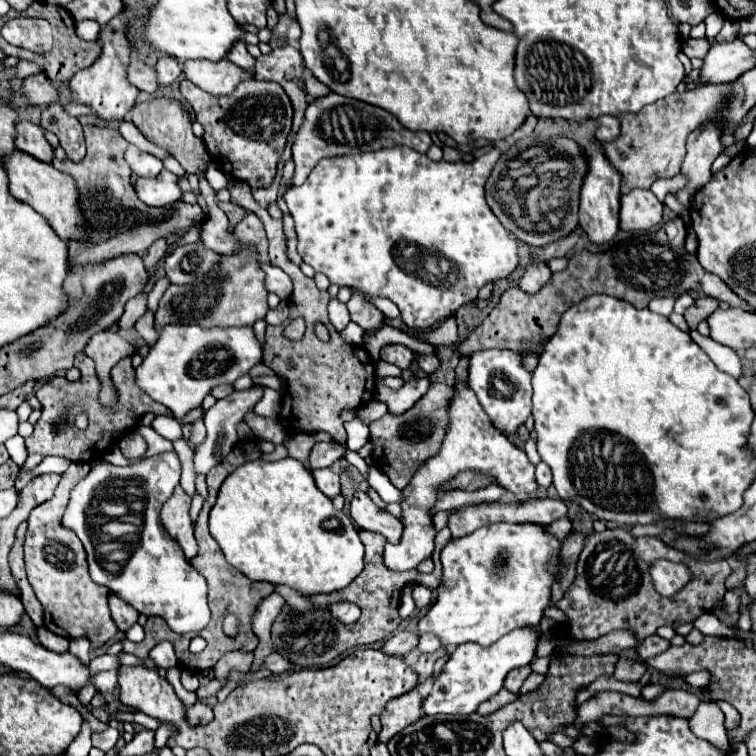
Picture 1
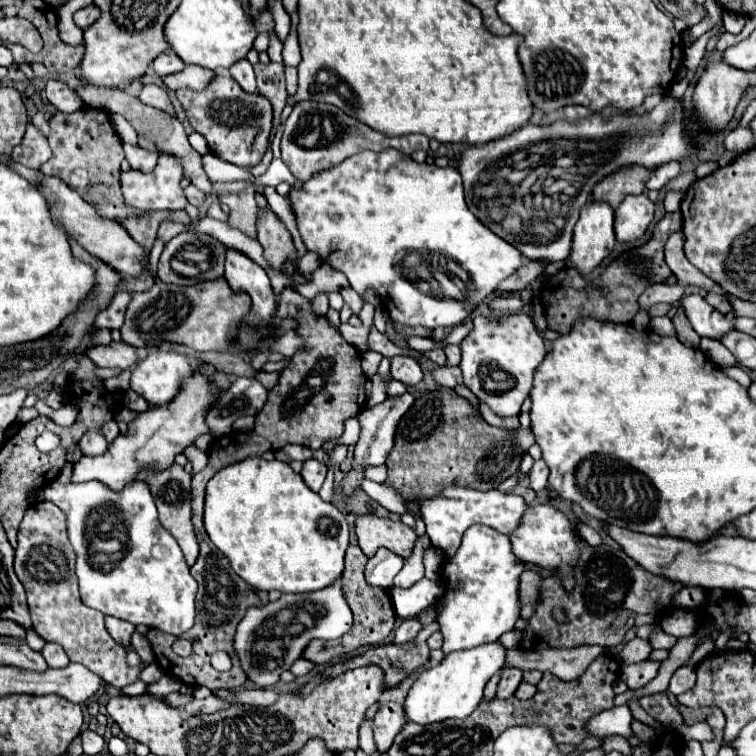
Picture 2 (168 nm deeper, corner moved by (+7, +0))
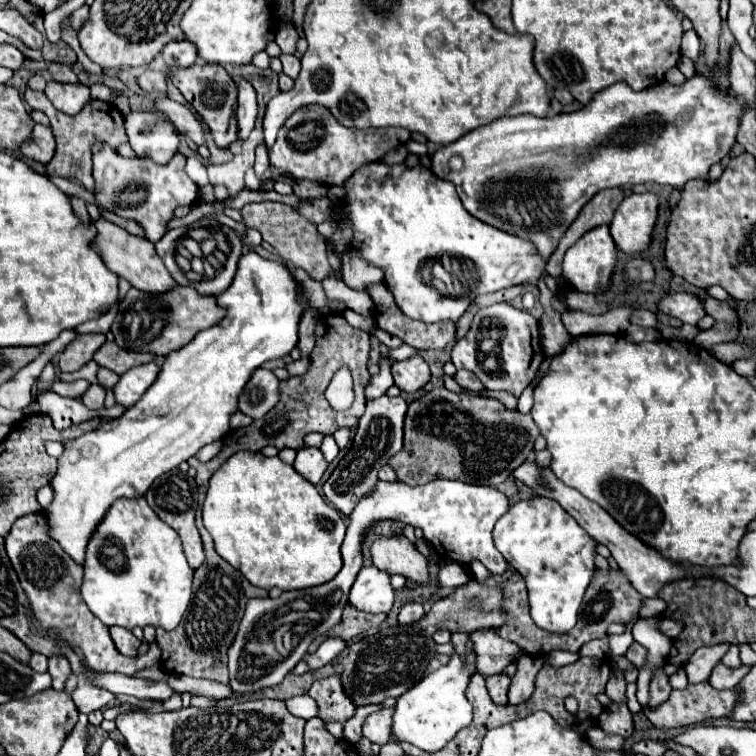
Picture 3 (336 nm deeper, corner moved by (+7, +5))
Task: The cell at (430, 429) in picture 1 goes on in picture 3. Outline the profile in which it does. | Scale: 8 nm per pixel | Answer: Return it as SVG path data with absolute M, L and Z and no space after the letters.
M436 387L408 405L404 447L390 457L388 465L408 485L424 485L432 479L460 479L464 483L496 487L508 479L510 467L514 471L530 459L538 435L540 431L530 415L510 413L488 397L452 393L446 387Z

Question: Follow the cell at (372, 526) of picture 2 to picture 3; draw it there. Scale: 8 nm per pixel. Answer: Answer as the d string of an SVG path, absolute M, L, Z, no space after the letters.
M406 535L380 537L370 547L372 563L388 573L400 573L408 581L428 583L428 561L418 553Z

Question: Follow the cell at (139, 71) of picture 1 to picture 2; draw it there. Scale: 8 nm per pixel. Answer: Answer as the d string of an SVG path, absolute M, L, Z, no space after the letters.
M152 84L150 86L144 86L138 98L144 104L148 104L148 106L154 106L154 108L170 114L170 116L176 116L174 106L172 106L172 102L170 102L170 98L168 98L168 94L166 94L164 88L158 88L158 86L152 86Z

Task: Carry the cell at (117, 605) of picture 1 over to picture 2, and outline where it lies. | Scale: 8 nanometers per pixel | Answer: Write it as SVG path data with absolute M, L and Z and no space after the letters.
M106 616L106 628L108 628L108 634L120 644L120 646L130 646L130 638L134 634L134 626L130 622L124 622L124 620L116 620L112 616Z

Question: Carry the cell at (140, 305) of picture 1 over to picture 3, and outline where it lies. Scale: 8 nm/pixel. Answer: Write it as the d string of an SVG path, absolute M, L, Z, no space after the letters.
M84 333L78 335L62 353L60 353L60 371L78 371L82 365L92 361L92 355L106 341L104 333Z

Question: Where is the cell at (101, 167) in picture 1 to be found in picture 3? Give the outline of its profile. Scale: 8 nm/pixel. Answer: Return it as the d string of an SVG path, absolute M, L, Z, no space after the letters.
M28 89L24 97L32 109L38 109L48 115L50 127L52 127L52 133L56 139L56 153L54 153L52 161L46 165L46 173L64 177L72 183L84 185L86 189L94 191L92 147L96 143L106 143L106 145L112 145L112 149L118 149L122 143L126 143L128 139L126 139L126 131L124 131L124 115L118 111L118 107L114 103L106 103L106 101L90 101L78 115L66 115L66 113L60 113L56 107L52 107L48 97L40 91Z

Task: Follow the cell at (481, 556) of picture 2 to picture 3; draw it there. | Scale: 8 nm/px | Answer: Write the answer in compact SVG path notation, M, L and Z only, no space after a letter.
M472 559L472 561L468 563L468 569L470 569L472 577L474 577L478 583L484 583L486 577L490 577L490 571L488 571L480 561L476 561L476 559Z

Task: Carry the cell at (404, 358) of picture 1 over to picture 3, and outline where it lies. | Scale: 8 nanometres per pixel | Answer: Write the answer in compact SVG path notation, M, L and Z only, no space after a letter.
M414 355L406 361L394 361L392 375L394 375L394 383L406 393L414 393L430 381L428 363L420 355Z

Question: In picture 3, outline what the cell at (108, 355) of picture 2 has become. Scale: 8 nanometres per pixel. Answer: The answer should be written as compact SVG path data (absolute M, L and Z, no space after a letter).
M106 341L96 353L94 353L94 361L100 367L106 367L118 375L126 373L128 369L132 369L134 365L140 363L148 363L152 361L156 355L154 353L136 353L136 351L128 351L122 349L120 345L116 345L116 341Z

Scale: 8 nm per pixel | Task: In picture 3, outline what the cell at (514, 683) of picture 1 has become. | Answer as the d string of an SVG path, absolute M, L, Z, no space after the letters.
M500 673L500 675L492 675L486 679L486 687L488 687L488 693L492 697L494 703L508 703L508 687L510 687L510 677L506 673Z

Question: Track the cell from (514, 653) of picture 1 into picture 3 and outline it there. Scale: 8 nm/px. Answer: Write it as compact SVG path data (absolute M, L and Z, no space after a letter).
M454 653L446 665L426 675L406 693L402 693L394 707L392 733L398 741L408 741L424 751L442 749L464 725L472 721L472 707L466 697L472 675L476 673L476 653Z

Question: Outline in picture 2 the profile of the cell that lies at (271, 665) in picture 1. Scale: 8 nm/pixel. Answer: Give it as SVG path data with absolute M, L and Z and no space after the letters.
M300 658L298 662L294 662L294 666L290 668L290 672L292 674L296 674L296 676L306 676L310 670L314 670L316 668L316 664L314 662L308 662L308 660L304 660L304 658Z

